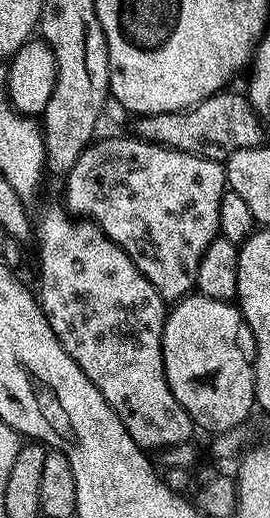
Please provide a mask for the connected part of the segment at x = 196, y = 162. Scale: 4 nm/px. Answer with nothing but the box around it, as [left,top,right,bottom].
[65,134,227,302]

